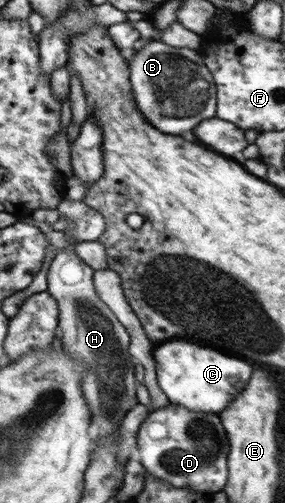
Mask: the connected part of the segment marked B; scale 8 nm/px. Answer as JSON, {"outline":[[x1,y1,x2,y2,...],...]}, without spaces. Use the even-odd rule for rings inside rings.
{"outline":[[151,39,142,44,138,50,132,50,128,54,132,54,132,56,128,56,128,68,130,69,134,102,149,125,153,125,159,131,167,134,179,135,183,131,193,131,201,121,216,116,217,87,212,73,202,60,200,49,172,47,160,39]]}

